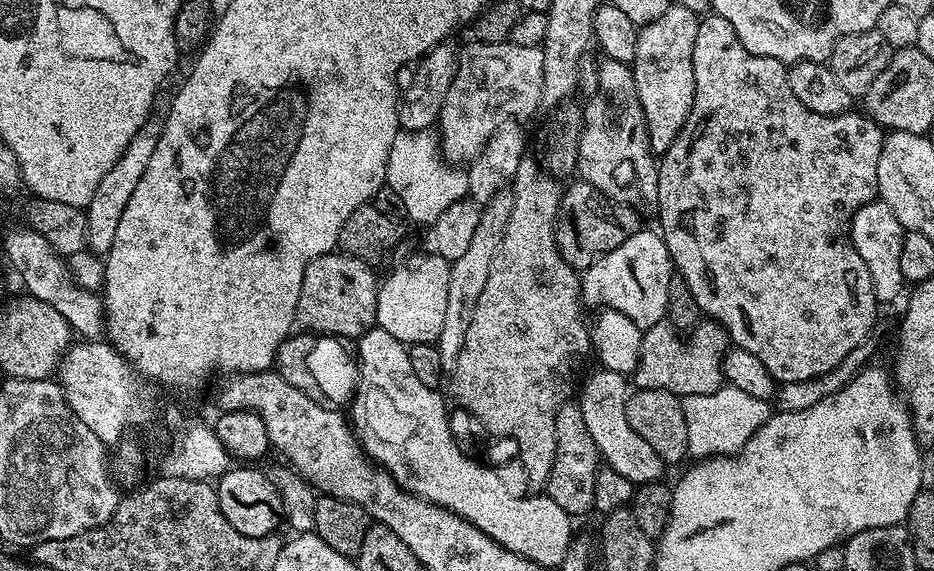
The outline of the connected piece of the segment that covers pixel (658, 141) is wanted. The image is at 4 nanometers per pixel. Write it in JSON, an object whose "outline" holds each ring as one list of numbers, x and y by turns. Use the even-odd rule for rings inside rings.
{"outline":[[669,3,666,14,654,22,643,25,637,31,638,46,634,50,631,70,634,74,634,86,638,86,638,102,642,102,642,114,646,118,648,141,653,153,662,154,678,138,682,126,692,109,694,102,694,38,698,38,700,20,697,13,686,10,686,6]]}

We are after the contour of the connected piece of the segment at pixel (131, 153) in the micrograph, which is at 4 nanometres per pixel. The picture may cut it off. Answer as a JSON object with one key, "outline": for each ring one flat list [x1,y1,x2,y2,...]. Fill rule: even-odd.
{"outline":[[149,118,144,125,134,134,134,138,126,146,124,153,106,170,102,182,98,182,98,190,94,190,94,198,90,198,87,206,86,238,88,239,88,251,106,254,110,246,114,246,114,233,118,230,118,221,122,218,122,210,126,210,126,202,130,202,130,194,138,187,138,181,146,166,150,163,150,154,154,154,154,146,158,146,161,121]]}

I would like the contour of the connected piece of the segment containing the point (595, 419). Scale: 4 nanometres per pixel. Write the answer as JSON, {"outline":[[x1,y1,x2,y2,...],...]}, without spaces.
{"outline":[[596,368,585,380,581,390,579,387,576,403,582,410,582,418,589,428,590,438,594,439,596,449,607,467,615,470,634,486,657,483,666,471,664,460,656,450,651,449,650,442,635,433,626,419,625,406,630,395,627,377,618,371]]}

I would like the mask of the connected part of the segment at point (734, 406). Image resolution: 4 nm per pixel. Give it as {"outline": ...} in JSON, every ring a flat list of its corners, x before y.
{"outline":[[731,386,720,388,714,394,694,394,683,397,686,414,686,434,688,444,692,447,695,458,709,456,734,456,750,442,762,425,768,421,770,406,768,400,759,400,746,390,738,390]]}

